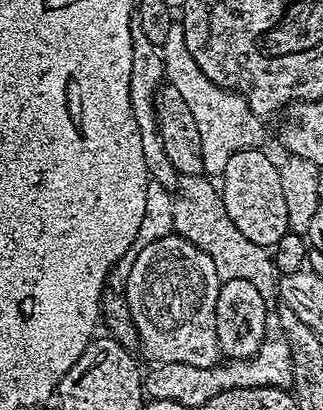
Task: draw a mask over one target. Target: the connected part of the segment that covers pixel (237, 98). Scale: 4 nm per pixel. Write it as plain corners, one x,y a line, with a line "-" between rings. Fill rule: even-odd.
180,24
171,26
160,52
162,60
165,61
165,82
179,88
179,96
183,96
187,108
191,108
191,116
195,116
195,128
199,128
201,141
203,171
206,175
222,175
227,160
234,156
235,152
262,145
262,119
253,113
244,93
230,92
224,85
213,82
202,72
199,64
195,62
195,56
191,56
191,52
187,50
185,29

